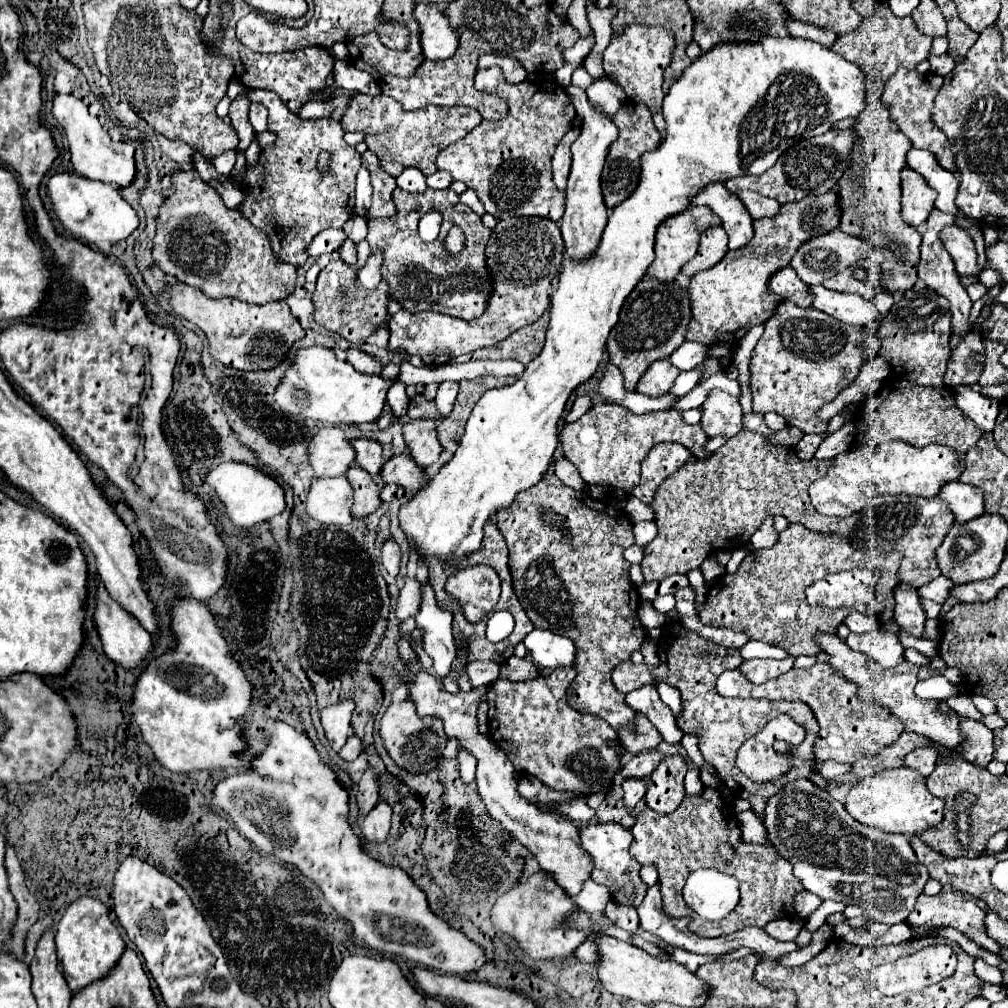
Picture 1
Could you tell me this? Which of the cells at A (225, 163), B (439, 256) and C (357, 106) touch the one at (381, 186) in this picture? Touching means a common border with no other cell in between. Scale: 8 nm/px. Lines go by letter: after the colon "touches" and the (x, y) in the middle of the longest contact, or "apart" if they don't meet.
A: apart
B: touches (394, 205)
C: touches (380, 164)

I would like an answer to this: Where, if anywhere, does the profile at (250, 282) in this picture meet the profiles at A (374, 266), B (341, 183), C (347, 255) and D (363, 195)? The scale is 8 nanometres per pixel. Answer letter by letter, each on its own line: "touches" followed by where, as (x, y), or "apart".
A: apart
B: touches (267, 238)
C: apart
D: apart

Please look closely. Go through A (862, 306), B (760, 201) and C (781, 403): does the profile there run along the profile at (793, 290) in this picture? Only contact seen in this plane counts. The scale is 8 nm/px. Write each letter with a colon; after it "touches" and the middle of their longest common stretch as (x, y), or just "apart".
A: touches (812, 295)
B: apart
C: touches (796, 304)

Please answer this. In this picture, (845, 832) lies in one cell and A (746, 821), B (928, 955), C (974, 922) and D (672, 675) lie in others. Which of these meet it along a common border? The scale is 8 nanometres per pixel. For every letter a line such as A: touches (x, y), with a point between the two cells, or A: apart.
A: touches (765, 831)
B: apart
C: touches (914, 906)
D: touches (782, 788)

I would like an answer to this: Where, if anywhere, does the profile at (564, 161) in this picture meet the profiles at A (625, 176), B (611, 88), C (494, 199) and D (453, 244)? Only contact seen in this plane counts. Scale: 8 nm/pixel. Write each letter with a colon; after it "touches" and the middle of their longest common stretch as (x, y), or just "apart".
A: apart
B: apart
C: touches (551, 161)
D: apart

